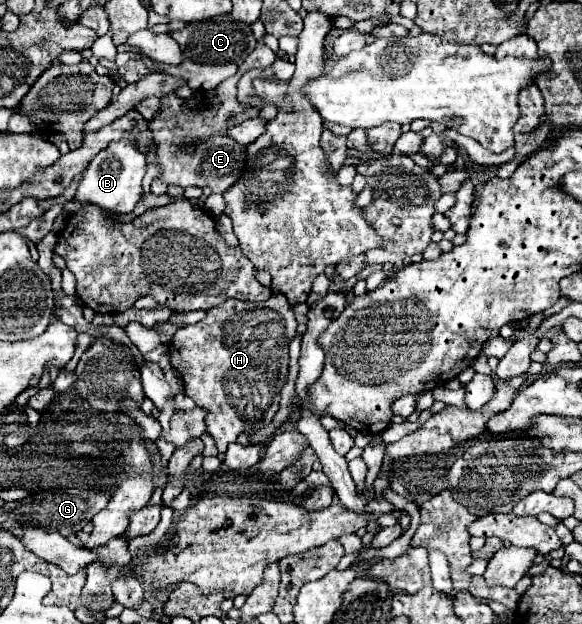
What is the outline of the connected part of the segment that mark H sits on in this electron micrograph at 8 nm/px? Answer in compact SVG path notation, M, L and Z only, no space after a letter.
M228 299L228 301L224 301L222 305L218 305L216 309L206 311L206 317L204 317L200 323L180 327L180 329L174 333L174 339L172 339L172 343L168 345L168 347L170 347L170 363L172 363L174 369L178 369L178 373L180 373L182 379L184 379L184 393L186 393L188 397L192 397L192 399L196 401L196 405L200 405L202 409L206 409L206 431L214 437L216 447L218 447L220 453L226 453L228 443L234 443L240 433L246 433L246 431L250 431L250 429L258 429L258 427L264 427L266 423L270 423L272 417L274 417L274 413L278 411L280 389L284 387L286 377L288 377L288 345L290 345L290 341L298 335L296 325L298 325L298 323L296 323L294 313L292 313L290 307L276 311L276 309L268 309L268 307L256 307L256 305L248 303L248 301Z

